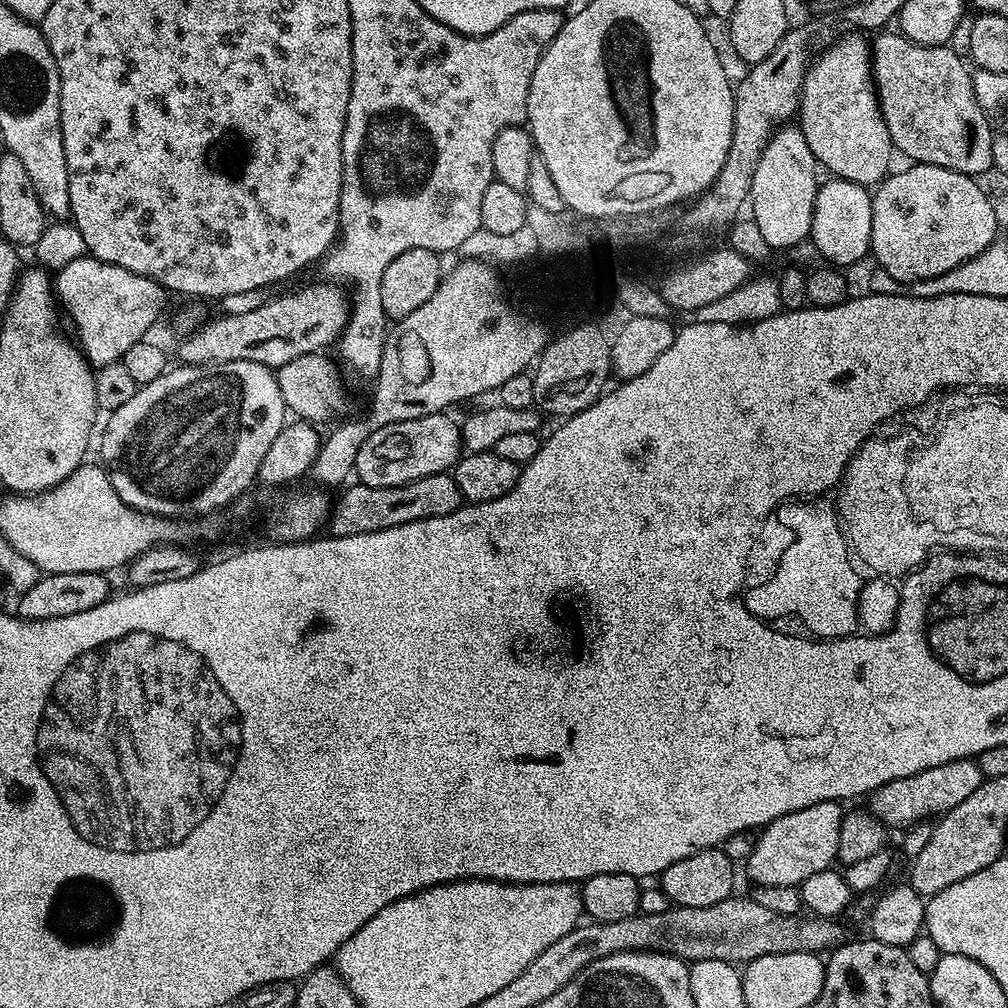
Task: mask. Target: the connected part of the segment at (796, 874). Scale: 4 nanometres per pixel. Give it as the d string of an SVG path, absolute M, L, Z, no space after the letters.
M837 801L818 802L806 810L794 810L774 818L759 829L757 844L747 858L748 876L753 885L797 887L810 874L826 870L837 863L840 855L840 824L844 812Z

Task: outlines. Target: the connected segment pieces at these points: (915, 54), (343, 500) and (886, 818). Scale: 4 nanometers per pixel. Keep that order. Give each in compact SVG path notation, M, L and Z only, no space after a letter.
M884 30L877 36L880 37L876 41L873 39L870 44L872 78L876 82L882 118L886 122L893 149L917 164L942 166L946 170L954 170L958 174L966 174L973 178L983 177L983 172L992 172L994 131L992 132L991 126L988 125L989 113L985 112L974 94L972 72L965 57L960 57L952 46L915 44L896 30Z
M447 471L418 478L417 481L412 481L406 485L382 486L381 489L374 489L372 486L352 482L341 492L344 493L337 500L335 497L334 503L330 508L330 515L326 521L327 531L333 536L353 536L363 532L390 530L394 526L406 526L410 522L418 522L426 518L442 518L462 506L462 497L456 485L456 477Z
M975 759L946 762L942 766L930 766L930 770L910 774L910 778L886 782L871 793L870 808L889 829L904 830L913 824L921 823L925 818L934 818L949 812L951 808L958 806L958 802L966 802L966 798L970 798L970 794L974 794L974 790L978 790L978 786L984 781L982 770Z

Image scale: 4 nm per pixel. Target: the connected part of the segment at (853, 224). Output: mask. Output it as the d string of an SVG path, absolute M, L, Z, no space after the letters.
M828 178L825 184L823 181L814 198L810 244L832 266L856 264L863 256L867 257L872 246L872 192L854 181L837 178Z

